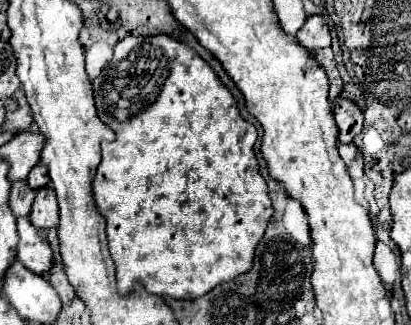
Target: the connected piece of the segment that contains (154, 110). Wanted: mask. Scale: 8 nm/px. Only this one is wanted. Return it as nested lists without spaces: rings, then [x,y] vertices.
[[[129,35],[115,47],[113,61],[93,81],[93,93],[95,93],[95,105],[97,105],[99,119],[105,125],[109,125],[117,135],[115,141],[111,141],[103,147],[103,161],[101,161],[95,181],[93,181],[93,195],[95,195],[97,207],[101,209],[101,215],[107,219],[109,251],[111,251],[111,257],[117,265],[119,293],[125,295],[127,291],[131,291],[133,283],[139,281],[153,295],[173,297],[173,299],[197,299],[197,297],[203,297],[205,293],[209,293],[219,283],[231,281],[237,275],[247,273],[253,265],[255,247],[261,241],[265,227],[275,211],[271,207],[267,181],[259,173],[259,163],[257,163],[255,151],[253,151],[253,145],[257,141],[257,129],[251,123],[247,123],[245,119],[241,119],[235,99],[231,97],[229,89],[217,79],[213,69],[195,51],[191,51],[185,43],[179,43],[169,35],[153,35],[153,37]]]

